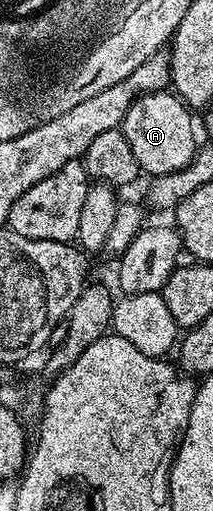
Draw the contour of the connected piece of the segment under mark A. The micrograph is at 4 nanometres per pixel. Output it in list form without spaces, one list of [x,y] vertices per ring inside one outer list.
[[[170,90],[148,91],[146,95],[133,100],[125,113],[121,130],[125,141],[129,141],[129,149],[133,149],[133,157],[137,157],[137,165],[144,176],[177,173],[177,169],[185,169],[189,161],[193,161],[197,150],[195,143],[195,127],[191,124],[192,112],[178,95]]]

